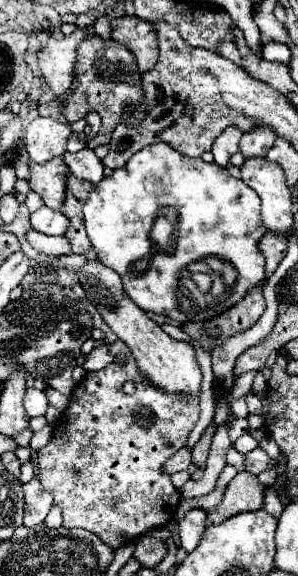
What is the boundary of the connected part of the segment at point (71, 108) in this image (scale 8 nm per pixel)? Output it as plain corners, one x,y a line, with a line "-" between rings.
99,36
85,38
77,48
77,60
75,60
75,76
71,82
71,94
61,104
63,116
69,124
85,118
89,112
97,112
103,120
99,134
89,140
89,148
97,148
101,144
109,144
113,130
121,124
121,120
127,122
127,126
139,126
143,118
147,116
147,106
141,90
141,78
143,72
135,64
135,56
129,50
129,46
119,44
115,40
103,40

